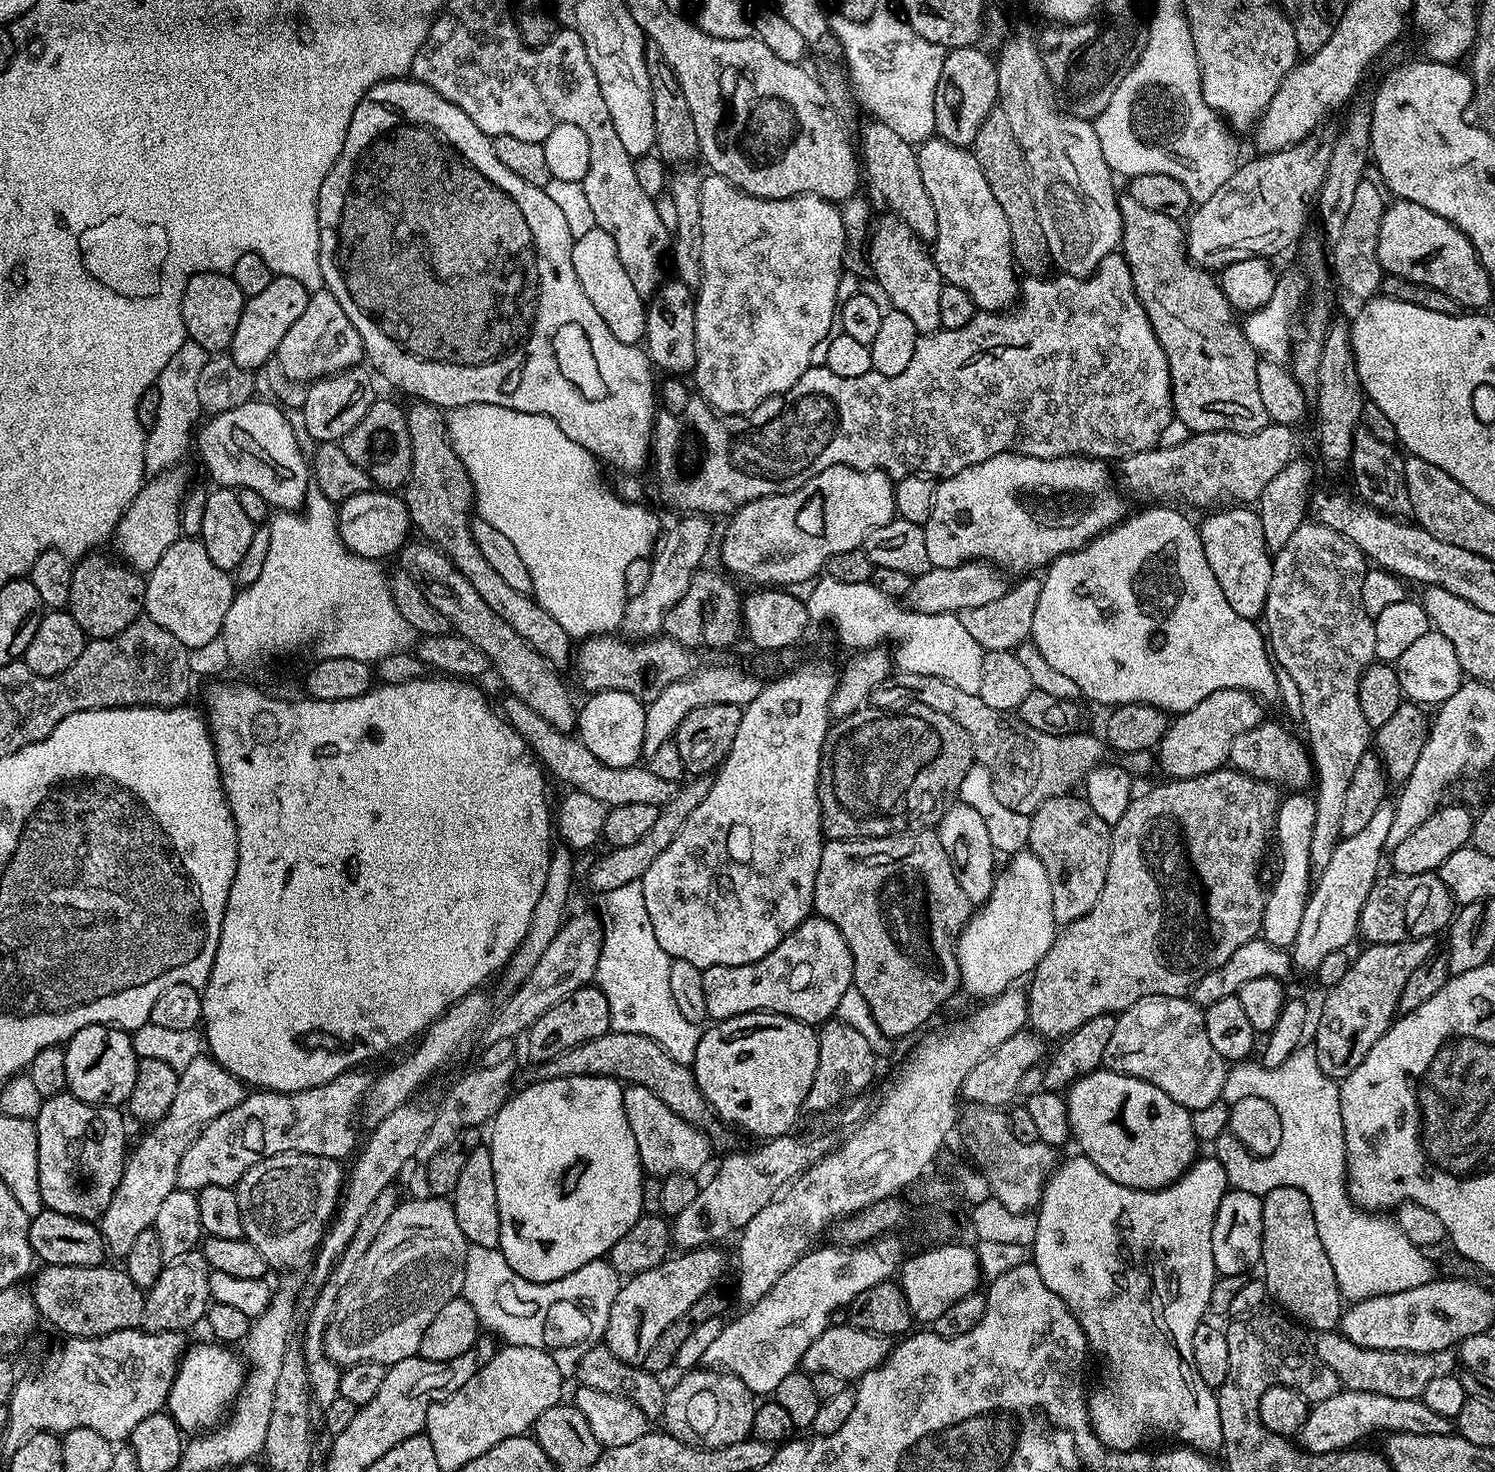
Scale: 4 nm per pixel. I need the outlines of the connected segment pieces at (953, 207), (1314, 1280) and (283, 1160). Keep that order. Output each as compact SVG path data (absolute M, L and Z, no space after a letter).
M939 138L924 141L923 144L916 148L916 157L918 158L918 171L922 173L922 186L926 186L926 194L934 202L934 214L938 214L938 234L934 243L931 245L931 258L941 272L943 279L954 286L962 286L974 298L977 309L982 312L1003 312L1011 309L1017 303L1020 295L1021 281L1016 280L1018 265L1012 259L1012 243L1010 242L1010 226L1006 226L1006 214L1002 214L1002 206L998 206L998 201L994 199L994 194L990 194L990 186L986 182L986 174L982 174L982 166L978 166L975 155L968 148L959 148L950 142Z
M1278 1187L1274 1190L1270 1190L1263 1198L1263 1232L1262 1232L1262 1254L1260 1255L1260 1266L1264 1268L1262 1273L1262 1279L1265 1284L1265 1288L1268 1291L1269 1297L1274 1301L1276 1300L1281 1304L1279 1307L1295 1321L1298 1321L1303 1327L1307 1329L1314 1329L1314 1332L1331 1332L1335 1331L1340 1324L1341 1314L1344 1309L1344 1299L1340 1293L1340 1287L1337 1286L1337 1276L1334 1274L1334 1268L1330 1264L1330 1258L1326 1255L1325 1247L1322 1246L1321 1238L1318 1237L1317 1223L1314 1220L1314 1212L1311 1209L1310 1198L1303 1194L1302 1190L1298 1190L1297 1187Z
M283 1152L259 1160L234 1185L238 1210L242 1210L243 1239L258 1246L269 1269L296 1268L313 1259L342 1197L346 1172L340 1167L341 1161L325 1156Z

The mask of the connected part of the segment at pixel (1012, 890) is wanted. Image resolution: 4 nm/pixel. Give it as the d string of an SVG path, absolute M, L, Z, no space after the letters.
M1027 850L1016 853L1007 862L1008 868L999 869L990 898L973 911L968 925L961 930L960 937L956 939L956 957L963 991L968 991L972 996L984 996L980 998L1002 994L1007 988L1020 982L1024 975L1025 979L1035 972L1038 962L1046 958L1058 931L1050 898L1050 878L1046 878L1046 866L1042 866L1036 855Z

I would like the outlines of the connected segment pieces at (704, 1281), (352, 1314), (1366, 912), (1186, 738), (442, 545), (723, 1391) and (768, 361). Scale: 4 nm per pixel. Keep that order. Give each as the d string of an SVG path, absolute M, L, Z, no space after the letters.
M705 1246L669 1255L657 1268L629 1276L621 1283L618 1298L610 1308L610 1318L606 1322L603 1343L622 1362L637 1366L656 1348L656 1343L664 1336L664 1331L675 1320L684 1320L690 1306L702 1298L702 1294L717 1287L720 1275L728 1260L720 1246Z
M408 1198L405 1201L405 1204L404 1201L397 1203L394 1214L390 1214L390 1222L382 1226L370 1250L366 1250L366 1258L362 1258L355 1276L340 1289L336 1309L324 1332L326 1354L338 1365L378 1362L387 1366L417 1355L422 1346L422 1336L430 1322L434 1322L438 1310L463 1293L466 1254L470 1245L458 1226L458 1218L454 1218L451 1199Z
M1427 872L1426 874L1402 874L1401 876L1388 874L1388 877L1386 876L1373 886L1362 906L1358 932L1361 937L1365 936L1365 941L1368 944L1406 942L1407 940L1417 940L1427 936L1435 937L1436 932L1443 933L1447 929L1454 915L1454 901L1452 892L1442 882L1439 874Z
M1239 687L1218 690L1202 698L1198 706L1179 713L1169 723L1166 734L1158 745L1158 768L1165 772L1165 777L1185 780L1225 767L1230 758L1230 746L1234 738L1265 723L1263 706L1250 693L1240 691Z
M412 402L406 408L406 426L412 439L412 469L402 495L412 519L412 528L420 531L420 536L427 543L436 545L444 552L454 567L478 590L479 597L486 605L508 622L552 668L563 670L567 664L569 667L574 656L572 637L566 634L566 630L562 630L562 626L558 626L554 614L550 614L535 598L514 590L486 562L471 536L474 519L472 483L466 466L462 466L462 458L458 458L454 446L448 440L445 413L435 404Z
M688 1370L664 1398L663 1431L693 1448L721 1448L749 1439L757 1397L740 1376L723 1370Z
M705 175L702 179L702 270L704 277L700 279L698 295L696 296L696 317L694 318L694 334L696 335L696 366L694 369L694 377L696 376L696 388L699 399L705 400L709 408L720 414L752 414L756 409L761 407L765 402L771 401L773 398L779 397L781 394L788 392L794 386L794 382L798 382L798 378L802 378L802 374L806 374L808 368L813 367L812 355L814 355L814 346L825 343L829 339L830 333L834 328L834 321L838 316L838 301L840 296L840 275L845 275L844 253L846 251L846 229L844 227L843 211L833 201L823 200L821 196L792 196L789 200L763 200L762 198L754 198L750 194L746 194L742 190L738 190L730 182L726 182L726 178Z

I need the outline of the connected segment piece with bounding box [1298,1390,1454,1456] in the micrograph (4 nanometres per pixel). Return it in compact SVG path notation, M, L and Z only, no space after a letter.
M1339 1390L1332 1397L1315 1401L1309 1407L1306 1422L1298 1433L1299 1447L1304 1451L1318 1454L1347 1450L1364 1442L1371 1432L1409 1432L1410 1434L1453 1435L1454 1424L1449 1417L1430 1410L1423 1398L1386 1398L1386 1394L1350 1392Z

